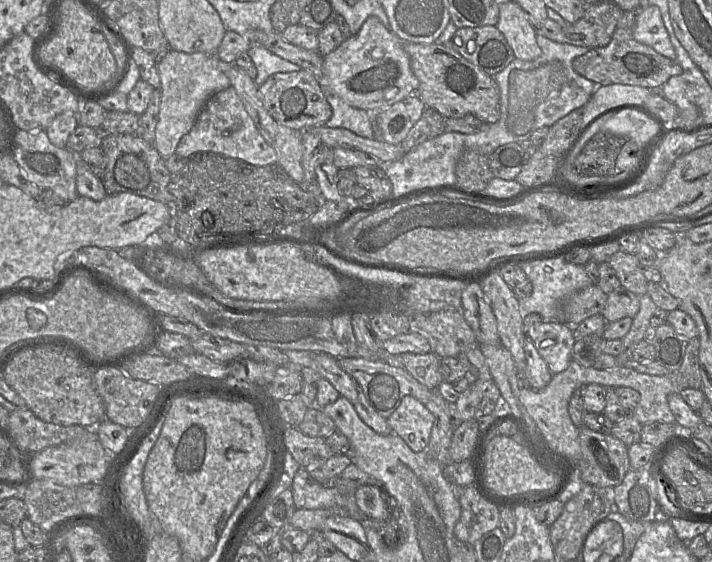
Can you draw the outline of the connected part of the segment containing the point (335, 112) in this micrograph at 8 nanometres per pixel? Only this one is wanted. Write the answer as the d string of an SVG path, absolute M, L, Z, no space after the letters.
M323 88L323 93L332 107L332 116L325 126L345 128L361 137L374 138L373 126L366 110L350 106L329 89Z

